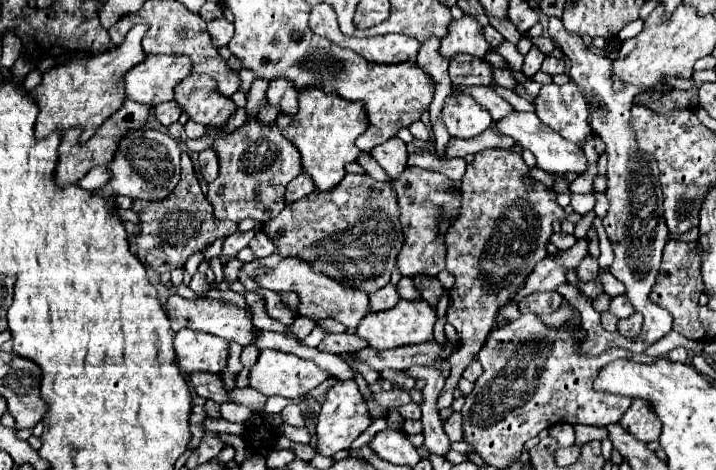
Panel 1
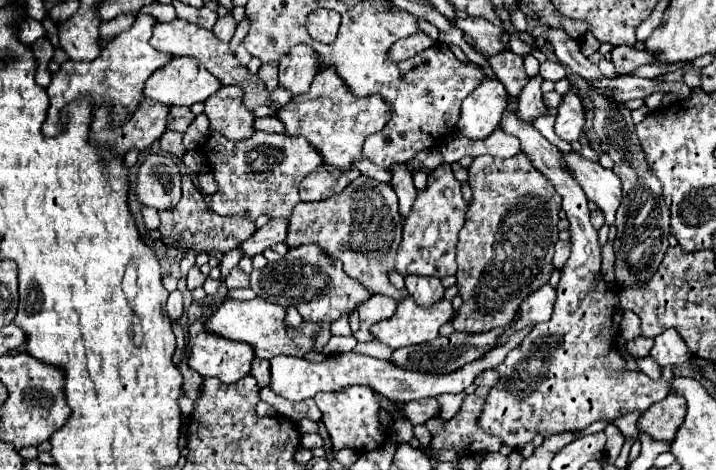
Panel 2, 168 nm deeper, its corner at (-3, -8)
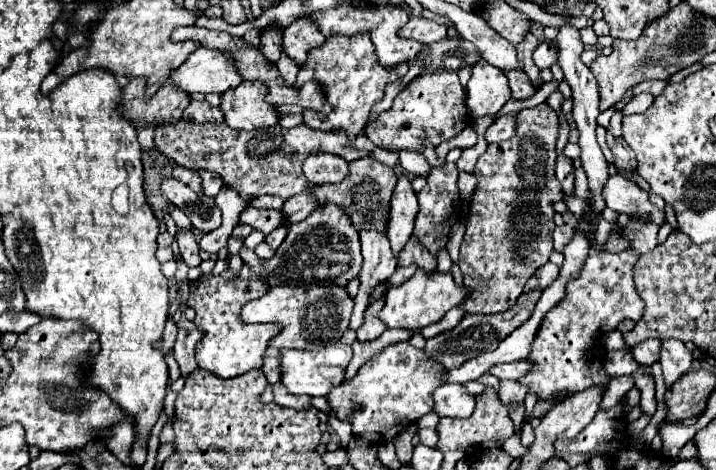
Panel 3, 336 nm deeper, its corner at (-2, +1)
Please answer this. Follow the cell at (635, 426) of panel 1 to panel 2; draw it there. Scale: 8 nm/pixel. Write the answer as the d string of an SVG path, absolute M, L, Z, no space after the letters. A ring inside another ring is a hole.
M670 393L664 401L654 403L648 411L642 413L638 419L638 429L648 433L652 439L658 441L672 441L680 423L684 423L686 415L686 399L682 395Z

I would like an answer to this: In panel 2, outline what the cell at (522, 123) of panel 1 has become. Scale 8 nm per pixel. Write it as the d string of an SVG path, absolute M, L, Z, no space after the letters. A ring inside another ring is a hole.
M564 153L564 161L574 175L574 179L584 187L584 193L590 201L594 201L604 217L606 223L614 223L616 209L622 203L622 183L620 177L612 169L604 169L602 165L584 159L580 153Z

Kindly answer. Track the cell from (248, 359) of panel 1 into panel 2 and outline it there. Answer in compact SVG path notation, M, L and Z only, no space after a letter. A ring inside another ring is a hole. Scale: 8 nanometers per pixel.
M254 359L250 375L256 377L260 387L268 387L270 385L270 363L266 359Z

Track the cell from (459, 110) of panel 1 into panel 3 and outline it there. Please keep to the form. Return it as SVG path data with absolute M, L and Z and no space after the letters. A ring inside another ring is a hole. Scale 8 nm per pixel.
M479 60L473 66L471 80L467 84L467 108L475 120L479 116L491 116L511 98L507 78L501 70L495 70L489 62Z

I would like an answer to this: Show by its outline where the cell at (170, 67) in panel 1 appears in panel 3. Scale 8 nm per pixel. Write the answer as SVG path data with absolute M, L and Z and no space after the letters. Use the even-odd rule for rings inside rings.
M203 46L191 52L179 68L171 70L169 80L187 94L223 94L241 84L241 78L235 72L235 66L231 66L231 60L223 52Z

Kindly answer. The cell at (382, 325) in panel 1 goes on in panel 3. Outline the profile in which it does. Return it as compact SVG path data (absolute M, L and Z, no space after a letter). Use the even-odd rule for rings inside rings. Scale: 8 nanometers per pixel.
M417 270L405 284L387 290L385 306L379 314L379 318L387 324L387 328L419 330L419 328L425 328L425 326L441 320L443 314L447 310L459 306L467 294L469 294L467 288L455 286L451 272L447 272L447 274L441 274L441 272L425 274L423 270Z

